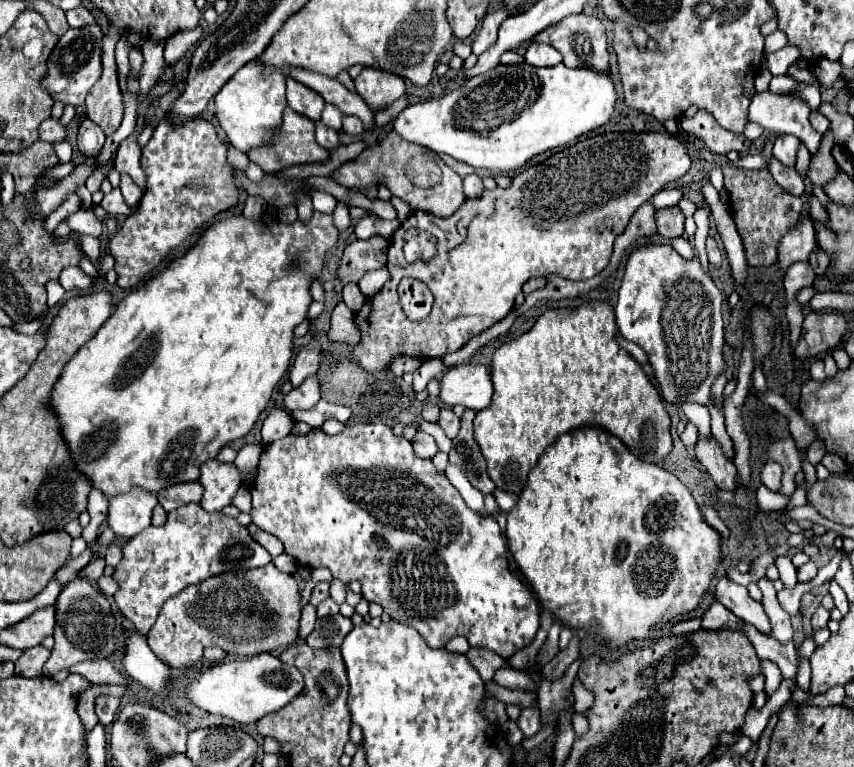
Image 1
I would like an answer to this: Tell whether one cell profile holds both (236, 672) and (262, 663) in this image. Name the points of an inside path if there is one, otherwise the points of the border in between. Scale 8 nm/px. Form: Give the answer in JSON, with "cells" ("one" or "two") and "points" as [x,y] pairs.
{"cells":"one","points":[[249,671]]}

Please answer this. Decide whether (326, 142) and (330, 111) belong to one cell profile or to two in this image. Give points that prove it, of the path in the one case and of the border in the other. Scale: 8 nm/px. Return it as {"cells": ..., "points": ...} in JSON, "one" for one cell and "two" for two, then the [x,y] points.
{"cells":"two","points":[[321,119],[321,122],[323,122],[325,126],[331,127],[332,129],[335,129],[339,132]]}

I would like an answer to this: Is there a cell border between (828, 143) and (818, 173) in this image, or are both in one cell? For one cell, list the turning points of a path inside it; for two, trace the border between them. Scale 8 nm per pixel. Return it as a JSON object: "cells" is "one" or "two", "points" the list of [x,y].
{"cells":"one","points":[[825,161]]}

